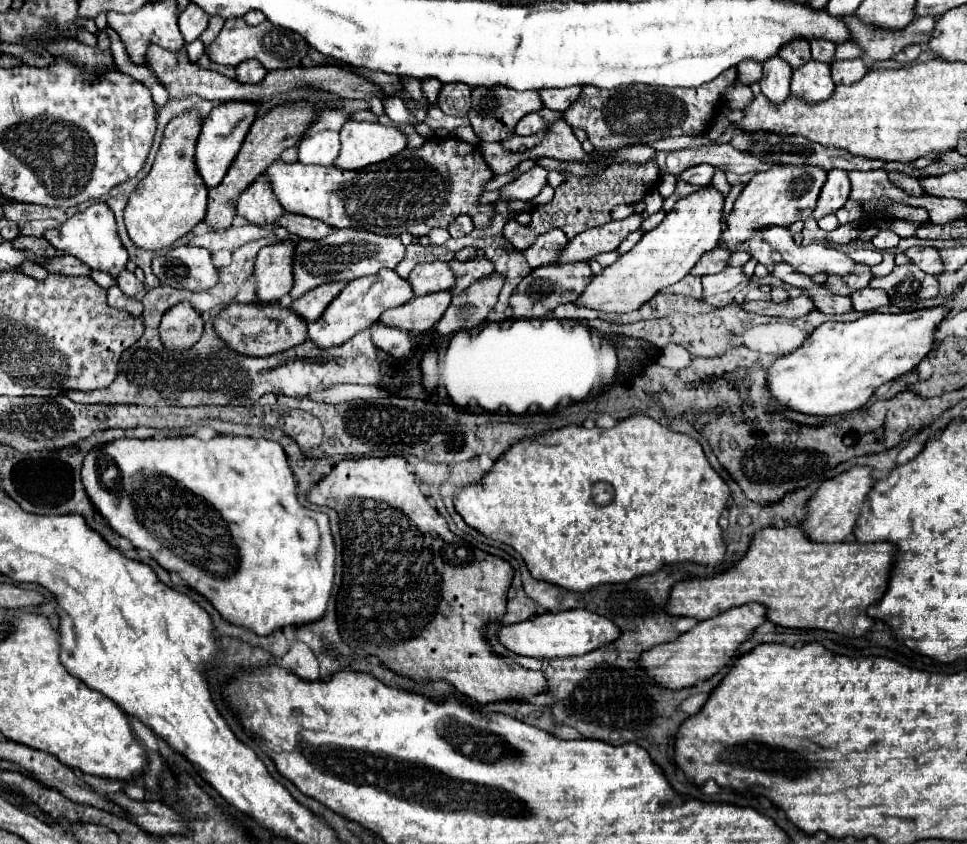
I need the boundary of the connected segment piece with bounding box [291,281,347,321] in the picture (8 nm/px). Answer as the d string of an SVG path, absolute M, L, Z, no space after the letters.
M339 281L339 283L325 283L325 285L319 285L315 289L311 289L307 295L295 299L291 303L291 309L297 311L305 321L315 321L323 315L325 307L341 293L341 289L345 287L347 283L345 281Z

